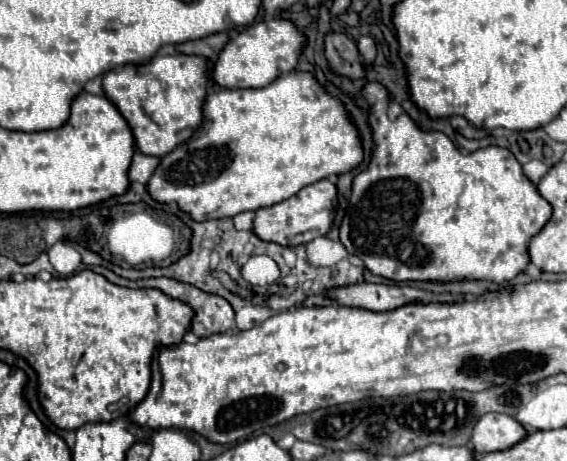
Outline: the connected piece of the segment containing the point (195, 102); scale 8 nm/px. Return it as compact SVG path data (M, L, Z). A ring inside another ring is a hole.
M155 56L143 66L127 64L103 76L105 96L119 108L133 128L137 150L149 156L165 156L187 142L203 122L209 60L201 56Z

